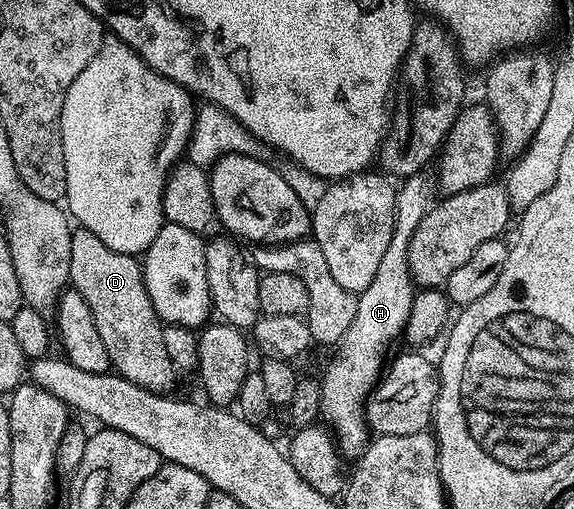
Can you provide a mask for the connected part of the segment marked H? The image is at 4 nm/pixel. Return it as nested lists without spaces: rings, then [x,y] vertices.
[[[427,171],[403,177],[401,184],[404,185],[395,189],[394,228],[390,244],[382,255],[373,282],[357,295],[354,322],[350,322],[350,326],[344,331],[344,339],[335,349],[336,357],[329,362],[324,378],[319,381],[320,411],[323,419],[328,419],[327,427],[344,458],[358,458],[370,443],[370,429],[364,420],[362,405],[382,375],[386,357],[389,355],[388,344],[394,343],[396,336],[398,340],[408,321],[417,293],[408,269],[410,238],[414,238],[414,230],[418,230],[418,222],[422,222],[422,218],[426,218],[426,214],[430,214],[430,210],[438,202],[435,179]]]

